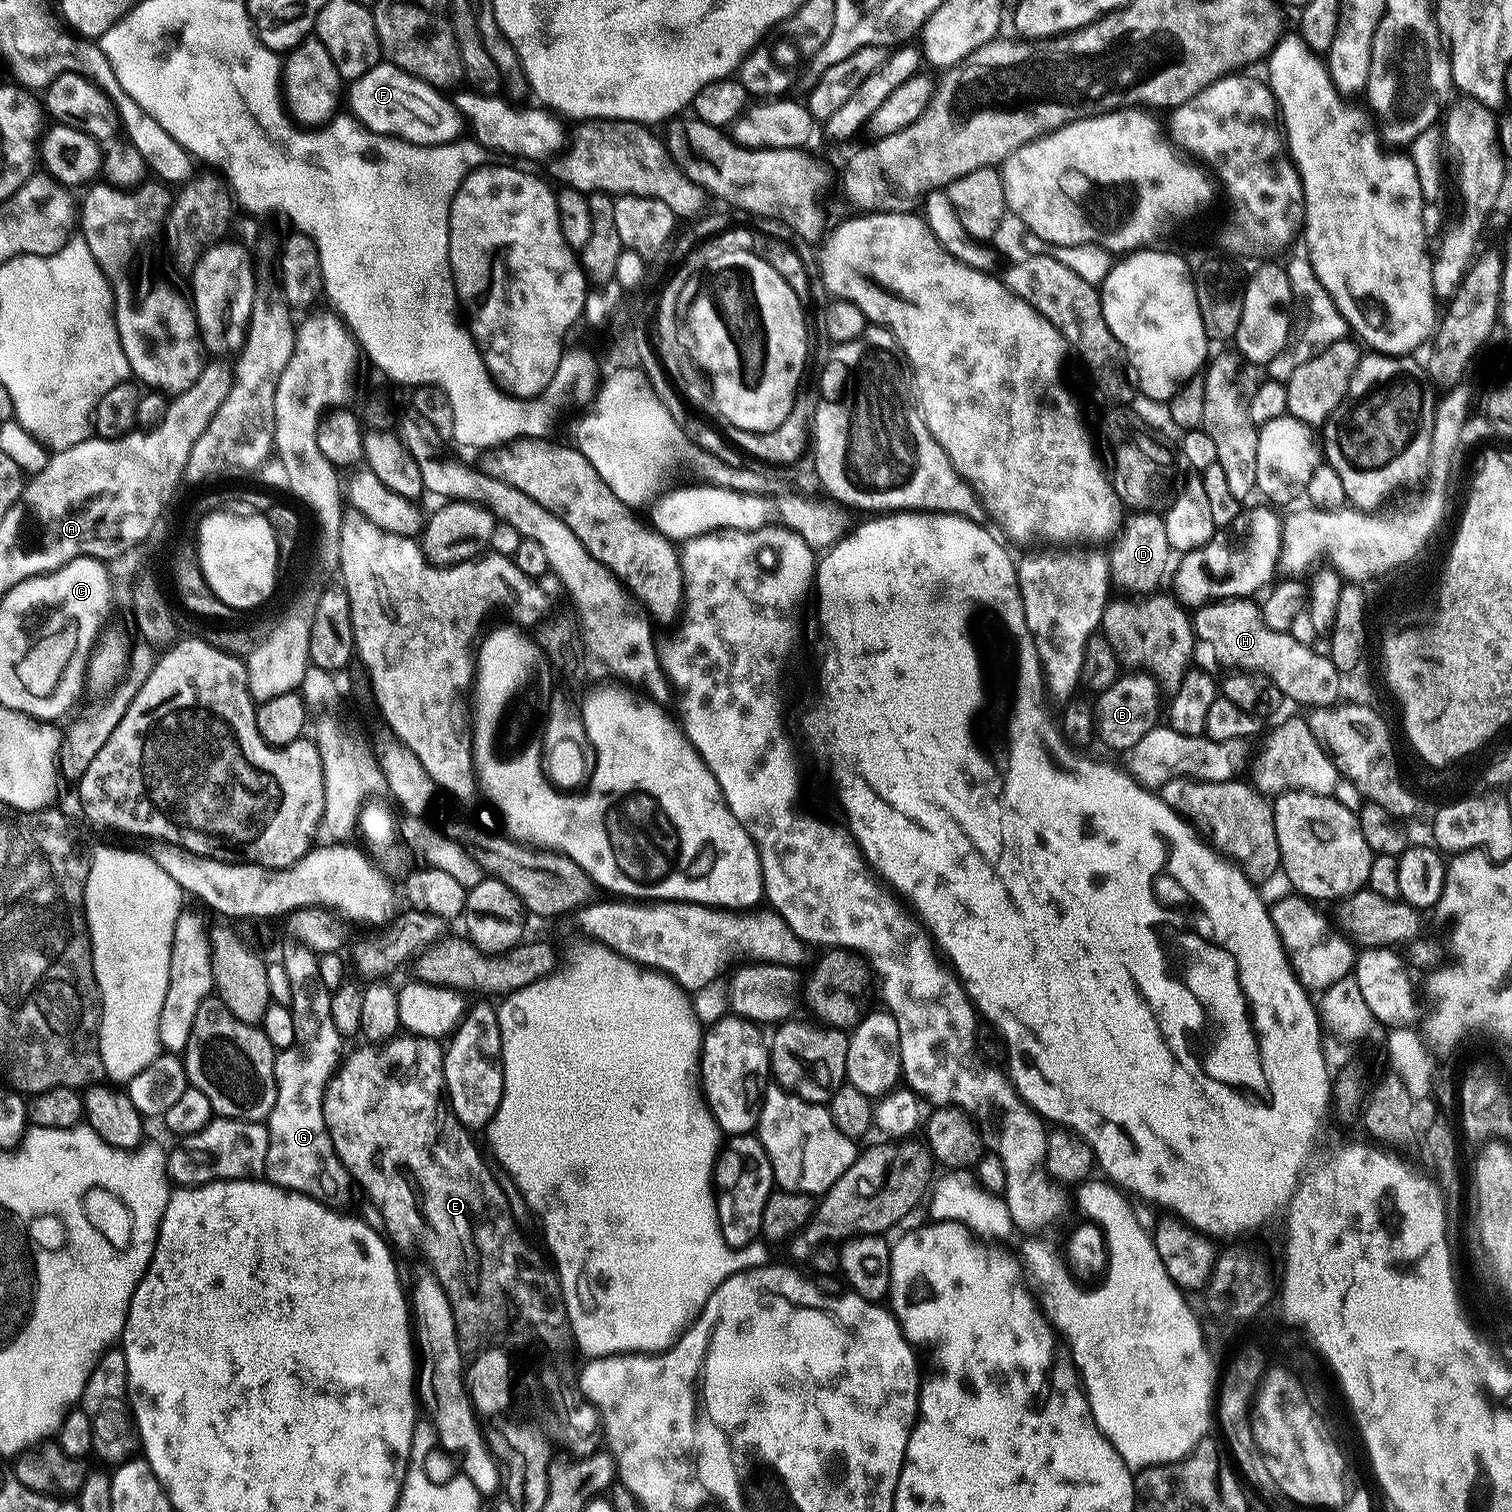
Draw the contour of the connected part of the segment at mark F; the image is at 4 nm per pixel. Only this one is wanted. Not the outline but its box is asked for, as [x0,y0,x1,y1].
[349,61,466,145]

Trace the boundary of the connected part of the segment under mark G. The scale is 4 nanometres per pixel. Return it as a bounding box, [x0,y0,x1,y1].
[263,942,354,1206]

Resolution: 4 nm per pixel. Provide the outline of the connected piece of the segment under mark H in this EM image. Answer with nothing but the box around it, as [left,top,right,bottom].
[1194,598,1338,706]

